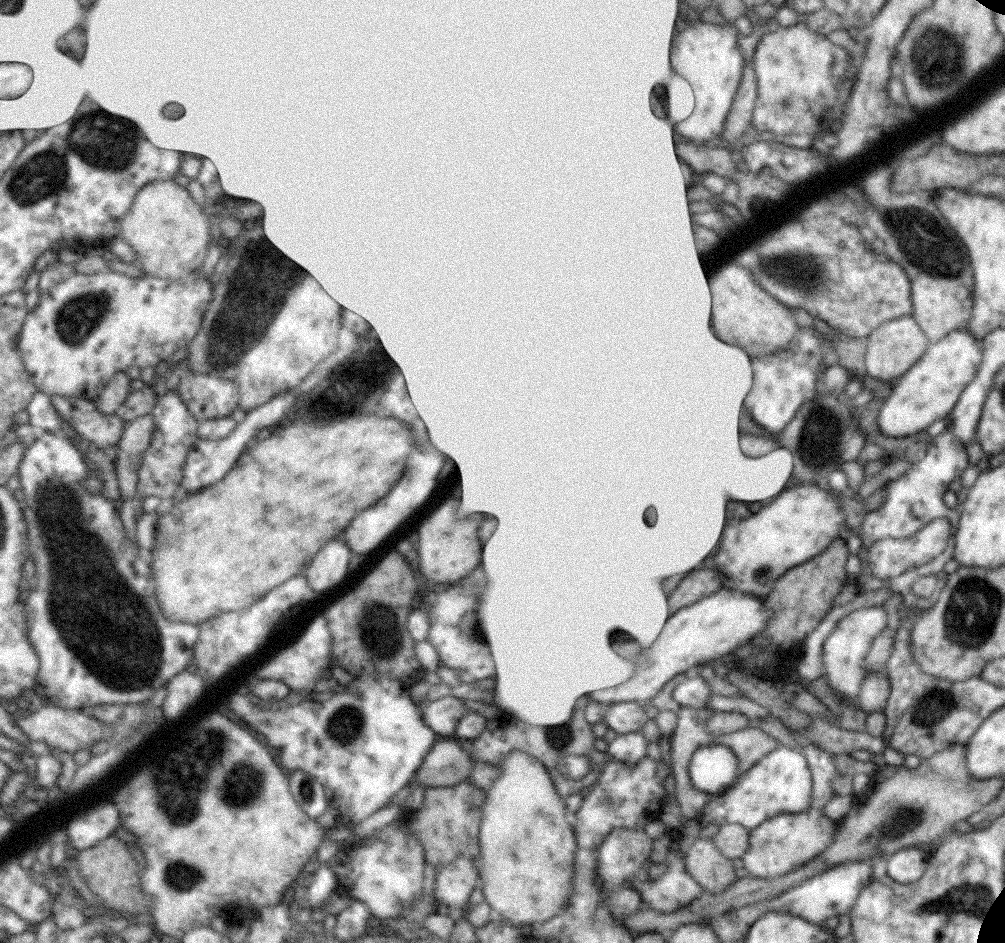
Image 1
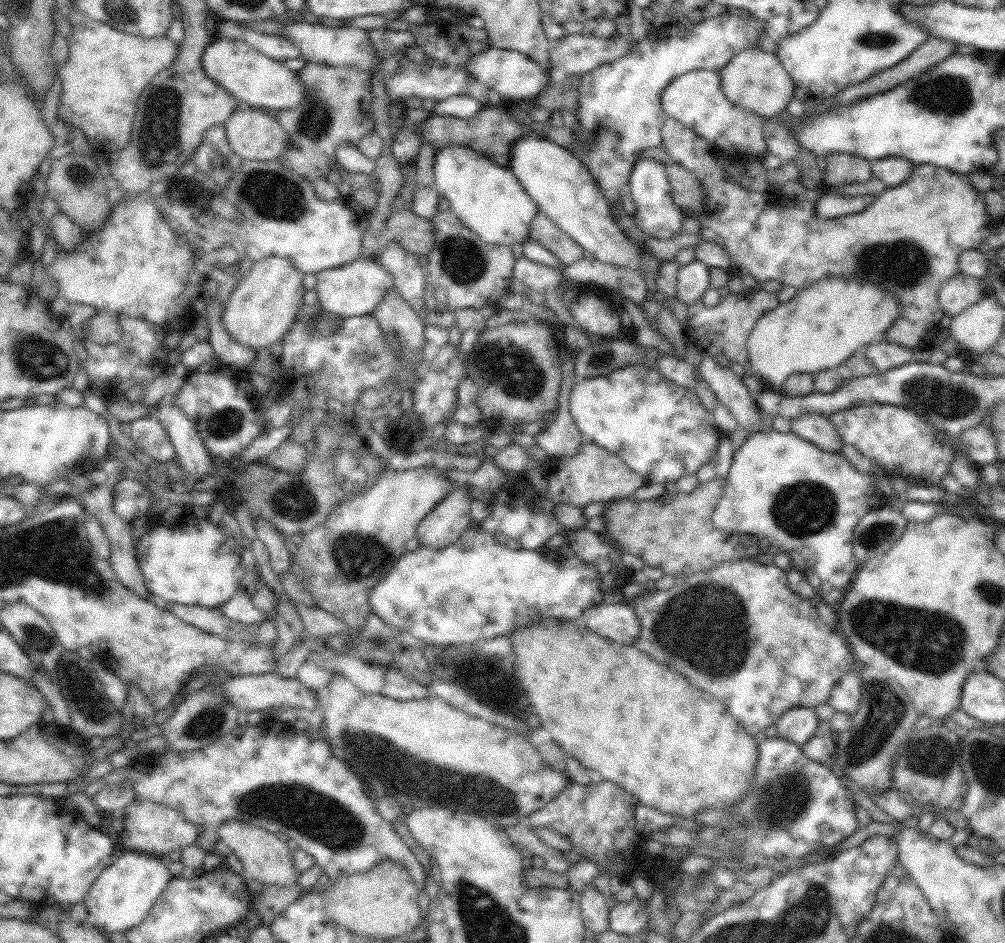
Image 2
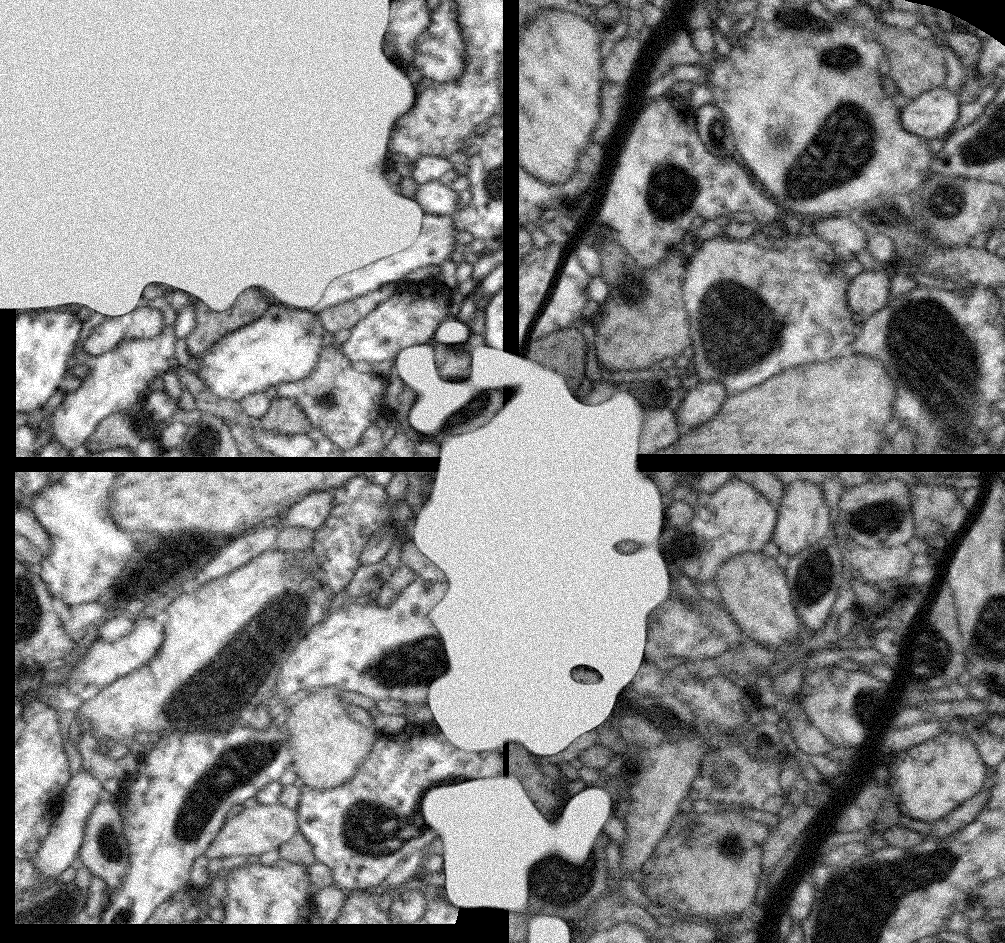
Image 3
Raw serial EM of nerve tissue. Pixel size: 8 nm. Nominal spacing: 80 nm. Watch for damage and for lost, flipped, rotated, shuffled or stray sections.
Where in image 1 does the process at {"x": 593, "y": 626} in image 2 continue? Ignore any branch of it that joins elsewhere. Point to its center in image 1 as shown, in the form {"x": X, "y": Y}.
{"x": 328, "y": 568}

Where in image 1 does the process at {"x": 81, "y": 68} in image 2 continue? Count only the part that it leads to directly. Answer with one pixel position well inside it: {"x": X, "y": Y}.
{"x": 999, "y": 239}

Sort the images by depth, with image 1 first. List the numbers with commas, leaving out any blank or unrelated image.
1, 3, 2

